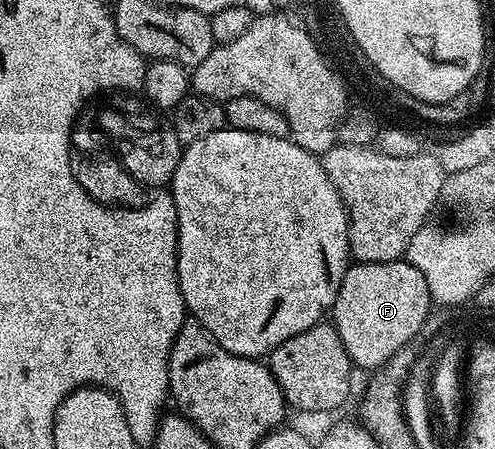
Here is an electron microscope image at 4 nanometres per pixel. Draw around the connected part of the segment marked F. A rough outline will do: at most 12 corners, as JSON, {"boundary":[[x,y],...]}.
{"boundary":[[405,258],[347,266],[332,322],[377,369],[421,336],[424,273]]}

